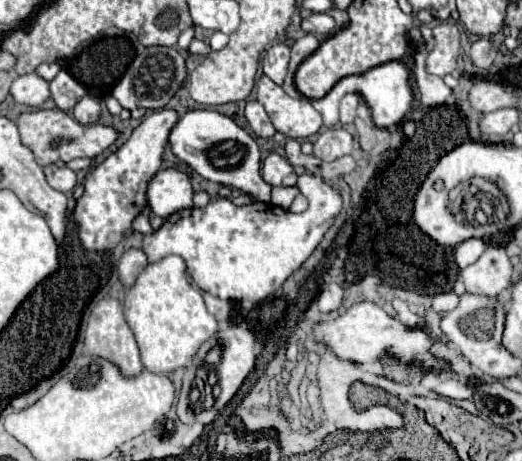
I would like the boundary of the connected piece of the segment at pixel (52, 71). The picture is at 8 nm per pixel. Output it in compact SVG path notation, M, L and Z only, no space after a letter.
M42 63L42 65L36 69L36 73L38 73L42 79L46 79L46 81L52 81L52 79L58 75L58 71L60 71L60 65L58 65L58 63Z

